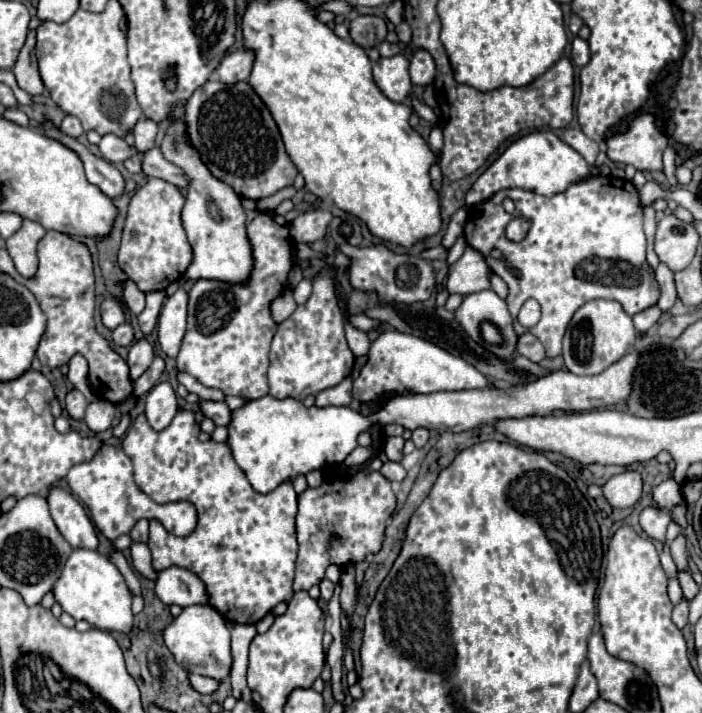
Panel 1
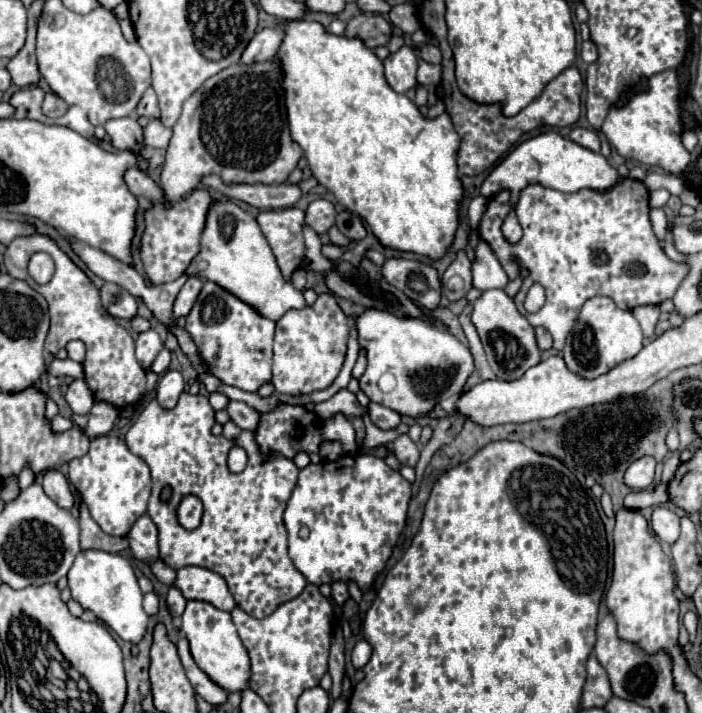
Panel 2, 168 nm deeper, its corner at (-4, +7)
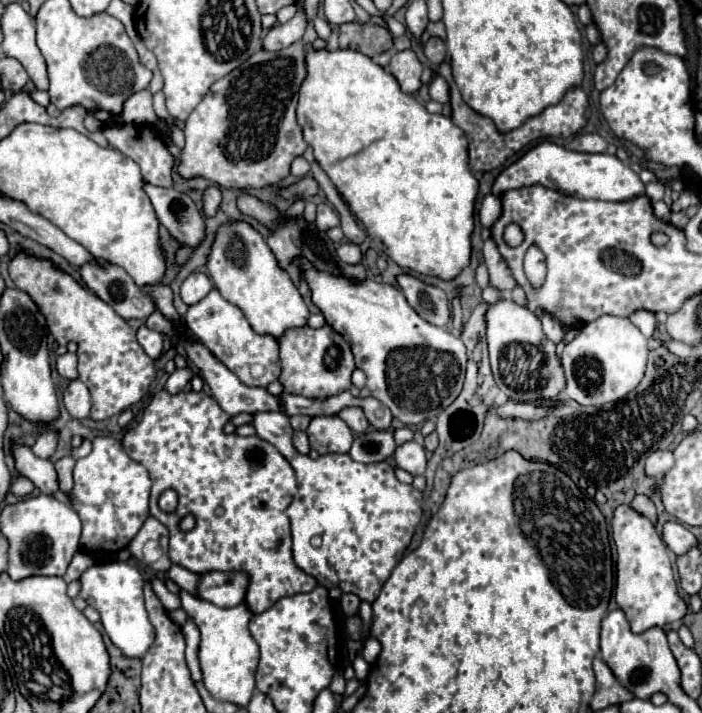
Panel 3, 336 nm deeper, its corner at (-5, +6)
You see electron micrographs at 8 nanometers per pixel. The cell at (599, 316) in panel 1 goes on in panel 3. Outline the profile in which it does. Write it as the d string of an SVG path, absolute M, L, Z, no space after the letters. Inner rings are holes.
M601 315L587 323L581 333L565 345L561 365L565 371L565 395L581 405L603 405L623 399L637 387L647 365L647 337L627 319L617 315Z

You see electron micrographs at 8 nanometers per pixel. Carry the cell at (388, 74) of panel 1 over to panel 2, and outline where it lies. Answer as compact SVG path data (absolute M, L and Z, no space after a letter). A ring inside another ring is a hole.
M408 46L400 48L400 52L394 52L384 60L386 80L396 92L406 92L416 86L416 68L418 60Z

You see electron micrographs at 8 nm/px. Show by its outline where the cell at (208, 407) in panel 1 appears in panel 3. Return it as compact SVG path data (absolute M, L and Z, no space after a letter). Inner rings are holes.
M253 413L253 427L257 437L275 445L297 473L299 491L287 509L297 567L325 589L339 587L373 603L421 521L421 491L397 481L393 467L385 461L365 465L339 453L319 459L299 455L291 443L289 417L283 413ZM315 535L321 537L321 547L311 545Z

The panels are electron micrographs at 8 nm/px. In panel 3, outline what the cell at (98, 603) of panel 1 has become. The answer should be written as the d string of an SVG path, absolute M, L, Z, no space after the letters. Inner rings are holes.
M105 561L85 569L83 575L79 577L79 583L81 583L79 597L83 597L87 605L99 611L103 629L107 631L109 639L127 657L143 657L155 639L155 631L153 631L153 625L149 623L145 603L143 603L141 573L125 561Z

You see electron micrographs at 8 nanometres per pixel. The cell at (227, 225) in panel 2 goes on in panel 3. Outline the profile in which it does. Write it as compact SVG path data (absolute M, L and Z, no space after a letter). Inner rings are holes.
M227 221L227 223L219 225L215 241L213 241L211 251L209 251L207 271L209 271L209 277L211 277L213 285L219 289L219 293L229 303L237 305L245 313L245 317L251 323L255 333L261 333L261 335L269 333L273 337L279 337L285 329L301 327L301 325L307 323L309 309L307 309L303 297L299 295L297 287L293 285L293 281L285 273L285 269L281 269L277 265L277 257L273 257L273 251L269 249L269 245L265 245L263 235L257 229L253 229L249 223L245 223L245 221Z

